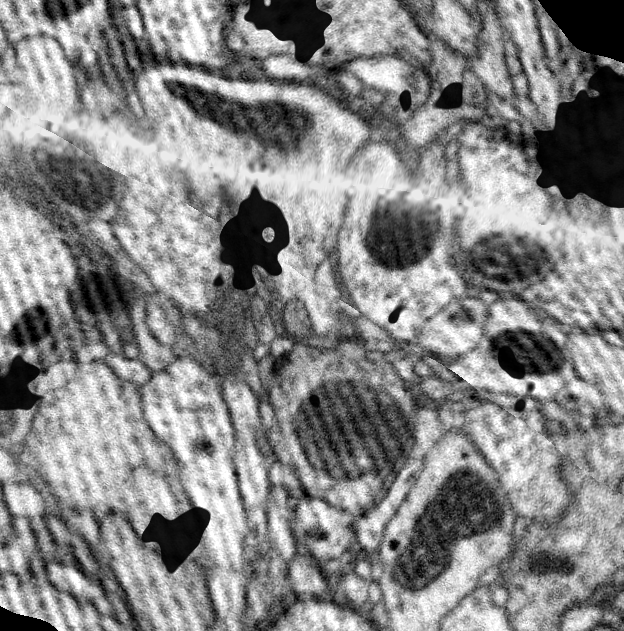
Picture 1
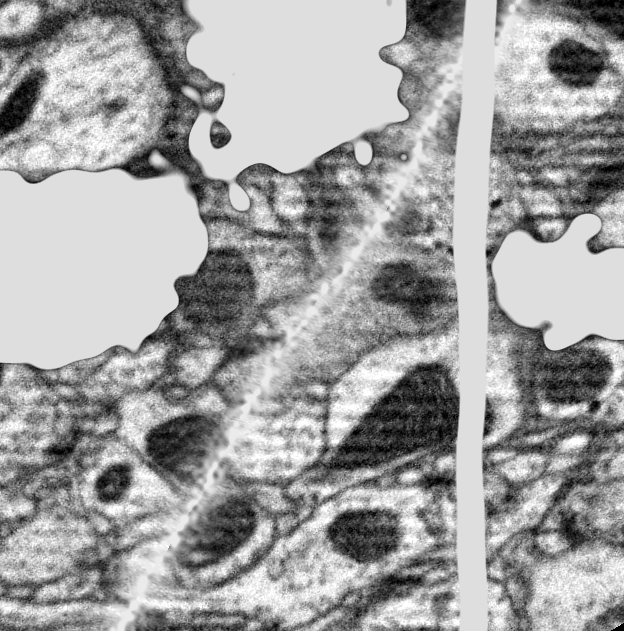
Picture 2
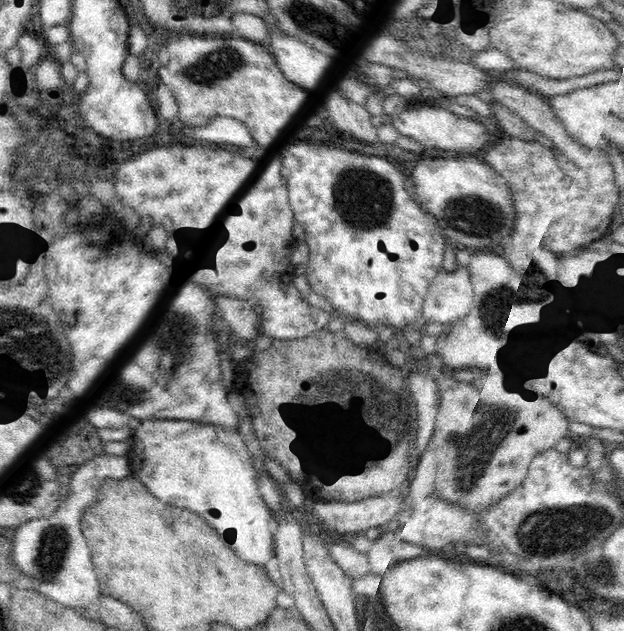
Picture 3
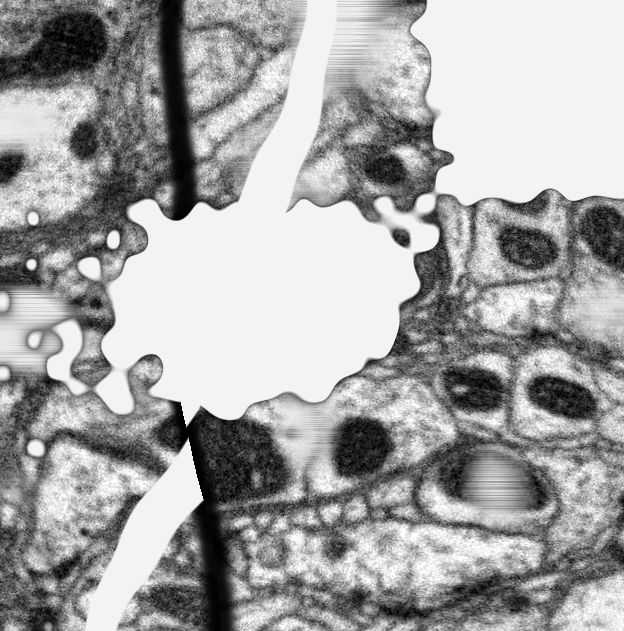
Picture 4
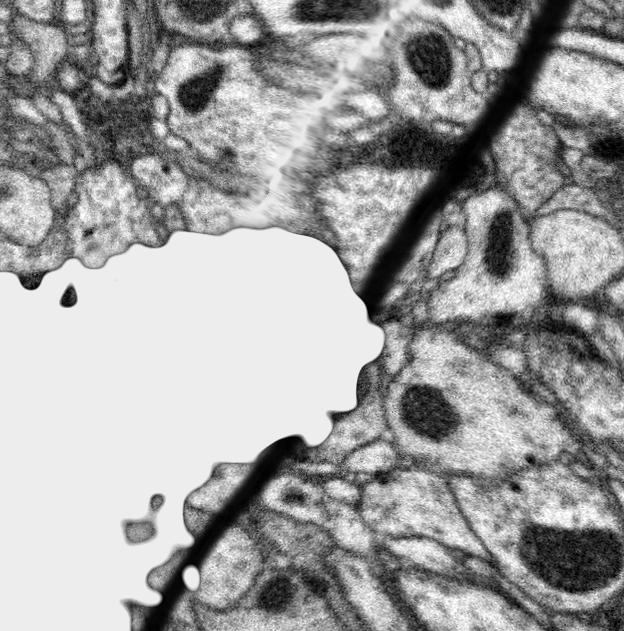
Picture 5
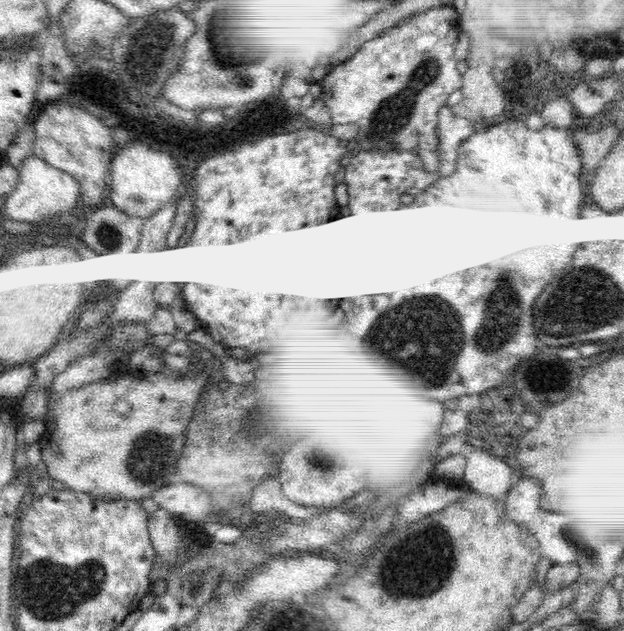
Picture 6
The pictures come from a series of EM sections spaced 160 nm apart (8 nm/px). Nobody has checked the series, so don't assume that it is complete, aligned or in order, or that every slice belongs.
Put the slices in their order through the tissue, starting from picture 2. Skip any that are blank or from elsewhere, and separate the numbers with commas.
2, 4, 1, 3, 5, 6

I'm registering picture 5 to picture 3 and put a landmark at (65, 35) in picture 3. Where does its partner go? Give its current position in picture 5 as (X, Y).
(73, 35)

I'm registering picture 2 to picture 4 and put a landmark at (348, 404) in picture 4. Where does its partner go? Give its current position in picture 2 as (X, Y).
(306, 408)

